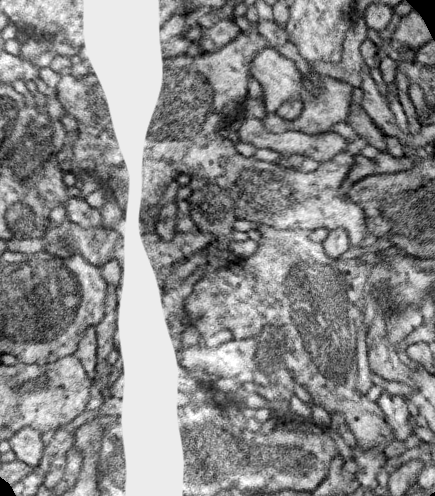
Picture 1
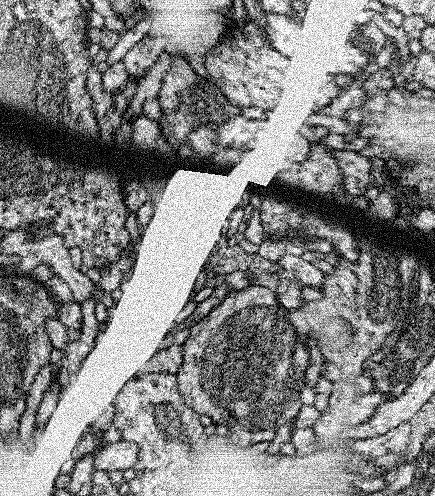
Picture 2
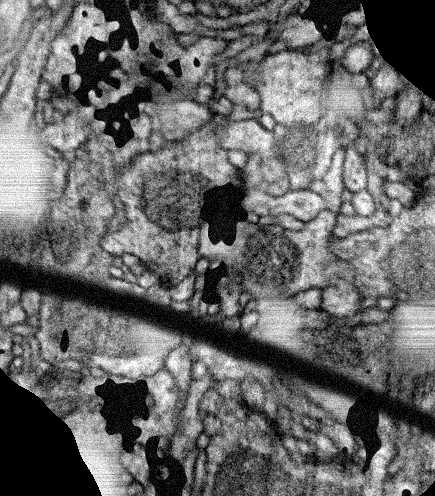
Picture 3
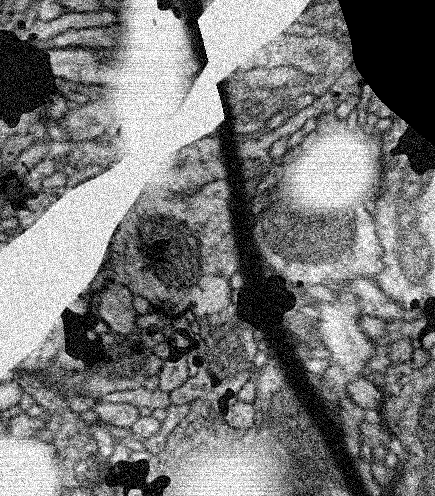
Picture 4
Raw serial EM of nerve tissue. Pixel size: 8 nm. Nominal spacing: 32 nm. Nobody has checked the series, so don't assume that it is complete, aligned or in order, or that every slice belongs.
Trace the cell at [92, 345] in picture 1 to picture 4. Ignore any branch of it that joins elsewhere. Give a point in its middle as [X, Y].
[379, 305]

